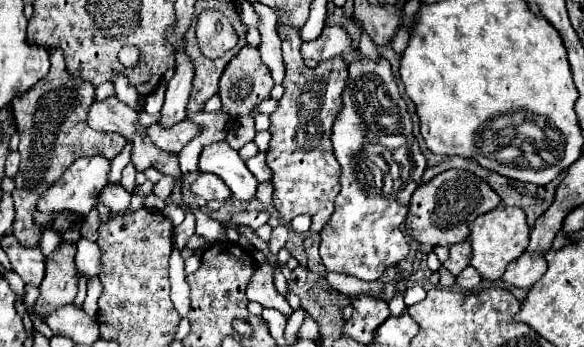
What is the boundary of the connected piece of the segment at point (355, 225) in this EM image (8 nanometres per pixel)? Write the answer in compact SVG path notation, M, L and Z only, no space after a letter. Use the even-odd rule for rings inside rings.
M360 49L356 51L360 59L350 65L350 77L342 93L342 109L332 127L334 155L342 167L342 189L336 197L336 209L322 229L320 257L326 271L376 281L386 267L408 255L408 243L400 225L410 209L412 193L422 183L420 177L426 169L426 159L412 133L412 119L406 101L400 97L390 63L384 57L372 61L362 55ZM378 149L380 165L372 165Z

